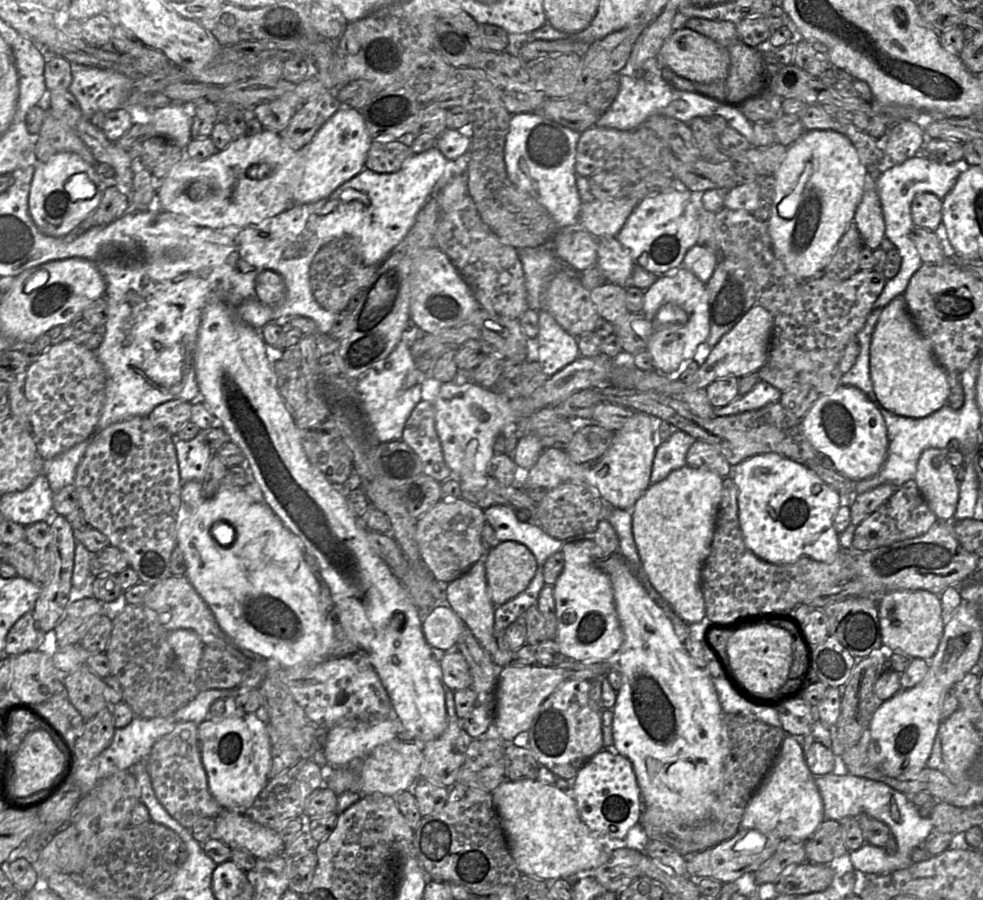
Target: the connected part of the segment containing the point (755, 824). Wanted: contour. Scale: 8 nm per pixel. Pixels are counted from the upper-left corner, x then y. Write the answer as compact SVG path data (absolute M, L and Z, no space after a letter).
M787 734L772 767L748 802L740 830L750 830L751 839L763 843L765 836L806 841L824 820L823 800L806 763L802 739Z

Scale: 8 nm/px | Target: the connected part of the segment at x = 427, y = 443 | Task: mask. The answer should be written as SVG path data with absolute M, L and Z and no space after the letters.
M421 399L407 419L400 440L417 454L423 473L442 483L452 477L452 472L443 457L435 429L435 415L434 401Z

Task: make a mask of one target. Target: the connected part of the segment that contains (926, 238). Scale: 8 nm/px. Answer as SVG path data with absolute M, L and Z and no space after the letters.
M943 224L935 232L914 227L910 238L923 263L943 263L946 257L956 255L949 244Z

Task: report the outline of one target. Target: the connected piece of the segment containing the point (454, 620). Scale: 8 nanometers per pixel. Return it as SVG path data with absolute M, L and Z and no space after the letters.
M437 604L422 619L424 638L437 653L455 649L465 628L461 618L448 604Z

